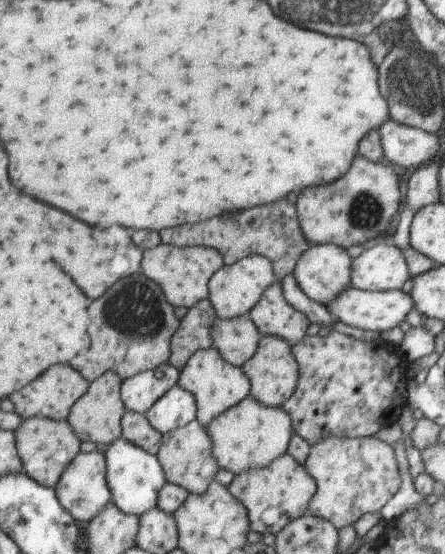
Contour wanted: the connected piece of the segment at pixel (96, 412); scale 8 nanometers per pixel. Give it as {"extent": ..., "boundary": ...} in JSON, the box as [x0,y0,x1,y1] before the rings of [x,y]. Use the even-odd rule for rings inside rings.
{"extent":[67,372,124,444],"boundary":[[[104,372],[98,379],[90,382],[86,392],[72,404],[67,414],[68,424],[74,429],[76,436],[81,441],[94,442],[94,444],[108,444],[120,436],[120,425],[122,412],[124,412],[123,402],[118,396],[118,386],[120,386],[119,376],[115,372]]]}

